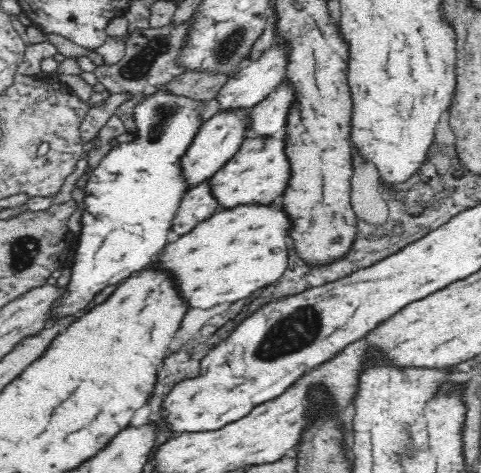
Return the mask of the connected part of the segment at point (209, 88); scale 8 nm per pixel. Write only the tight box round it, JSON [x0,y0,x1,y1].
[160,71,229,102]

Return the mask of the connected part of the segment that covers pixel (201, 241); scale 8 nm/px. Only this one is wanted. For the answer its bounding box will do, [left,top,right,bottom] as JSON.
[150,204,290,310]

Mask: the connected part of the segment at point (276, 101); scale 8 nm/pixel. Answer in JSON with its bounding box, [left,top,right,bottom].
[245,81,294,140]

